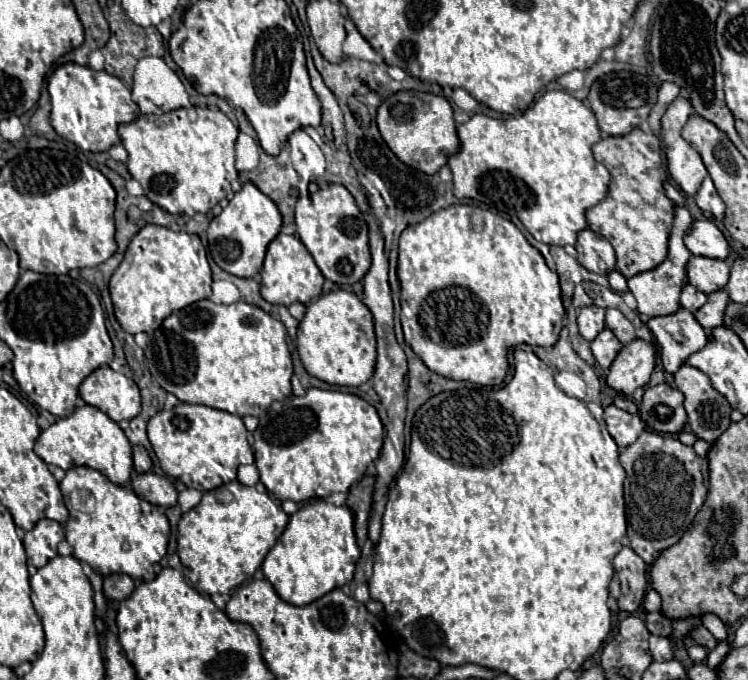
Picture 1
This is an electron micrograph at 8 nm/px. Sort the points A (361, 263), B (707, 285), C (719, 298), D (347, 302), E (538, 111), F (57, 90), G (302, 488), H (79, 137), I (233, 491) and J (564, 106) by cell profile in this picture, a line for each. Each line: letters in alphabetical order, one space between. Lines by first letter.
A
B
C
D
E J
F H
G
I

